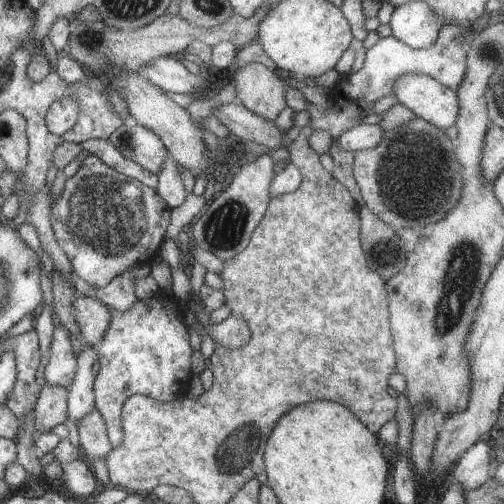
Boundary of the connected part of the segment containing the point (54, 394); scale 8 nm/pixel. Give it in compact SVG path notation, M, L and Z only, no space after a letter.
M46 382L43 392L36 405L36 418L33 418L35 430L37 433L50 433L52 432L52 428L58 426L58 424L64 424L67 421L68 397L68 389L64 387L53 387Z

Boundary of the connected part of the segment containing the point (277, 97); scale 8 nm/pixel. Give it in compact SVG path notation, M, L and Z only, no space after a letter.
M264 65L246 66L235 72L237 101L266 120L276 120L287 106L285 82Z

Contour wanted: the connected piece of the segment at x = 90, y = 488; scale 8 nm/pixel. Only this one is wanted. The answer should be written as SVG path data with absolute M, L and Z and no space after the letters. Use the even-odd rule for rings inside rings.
M80 458L69 463L61 463L63 466L63 480L66 488L78 499L88 499L96 492L96 478L90 472L88 464Z

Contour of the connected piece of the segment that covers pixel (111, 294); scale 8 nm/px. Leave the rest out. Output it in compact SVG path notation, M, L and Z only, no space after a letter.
M146 265L137 266L130 272L114 277L106 286L93 287L72 269L71 283L80 297L92 297L116 310L128 310L139 298L134 292L134 283L138 277L147 277L151 271Z

